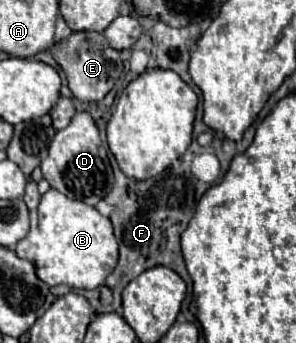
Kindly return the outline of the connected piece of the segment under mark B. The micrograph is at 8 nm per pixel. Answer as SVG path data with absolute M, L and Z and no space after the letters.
M50 188L40 206L30 212L30 232L18 242L16 254L30 260L36 276L48 286L66 284L78 290L98 288L118 264L118 242L112 232L112 222L96 208L82 200L70 200L58 190Z

